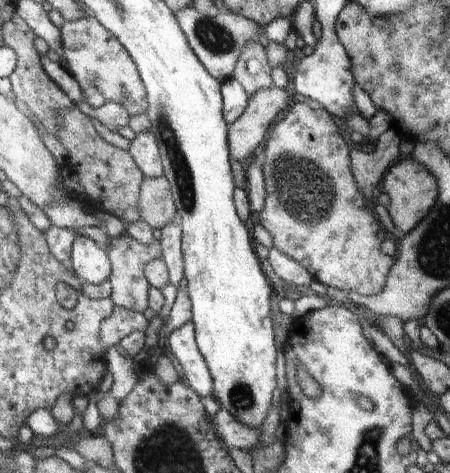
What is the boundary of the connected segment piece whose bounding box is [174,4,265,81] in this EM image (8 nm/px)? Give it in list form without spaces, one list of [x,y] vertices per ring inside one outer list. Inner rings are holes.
[[[192,5],[179,8],[174,12],[176,20],[198,60],[204,68],[218,80],[224,80],[233,76],[235,64],[244,50],[245,44],[258,41],[260,35],[265,33],[265,27],[255,20],[238,16],[225,10],[222,13],[207,17],[200,14]]]

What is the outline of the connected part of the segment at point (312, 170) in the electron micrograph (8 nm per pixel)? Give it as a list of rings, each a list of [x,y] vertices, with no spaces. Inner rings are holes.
[[[295,103],[273,122],[270,129],[263,164],[265,201],[259,218],[272,236],[273,247],[309,270],[312,279],[348,293],[367,297],[379,295],[396,258],[380,249],[389,233],[378,221],[374,202],[368,202],[358,188],[351,171],[348,144],[338,132],[332,115],[322,108],[310,107],[310,104]]]

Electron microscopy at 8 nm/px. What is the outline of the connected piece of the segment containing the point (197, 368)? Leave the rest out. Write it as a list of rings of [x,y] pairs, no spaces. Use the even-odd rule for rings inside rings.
[[[193,321],[173,330],[164,345],[176,356],[184,370],[184,380],[199,396],[212,396],[213,386],[208,365],[194,338]]]

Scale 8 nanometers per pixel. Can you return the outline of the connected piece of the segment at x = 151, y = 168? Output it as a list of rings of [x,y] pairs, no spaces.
[[[150,131],[138,133],[130,141],[128,152],[132,155],[136,166],[143,172],[144,177],[161,177],[164,175],[159,143]]]

